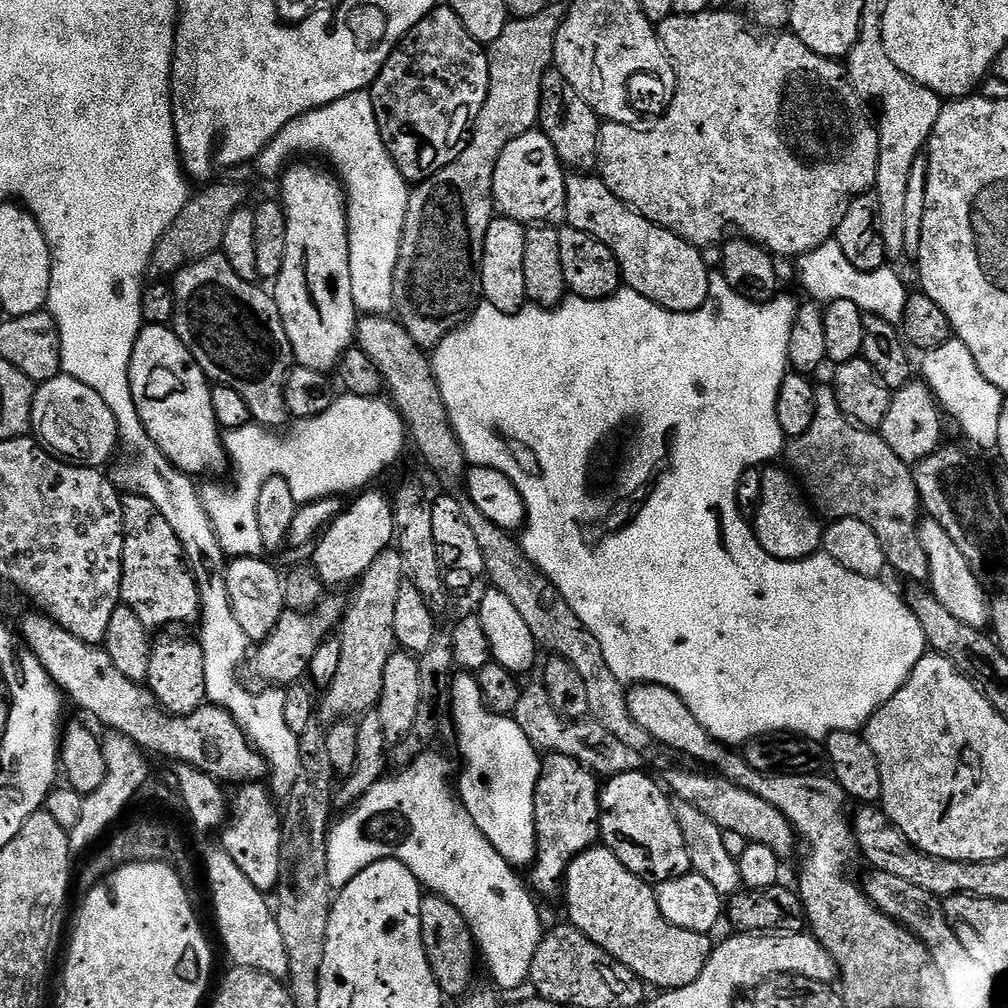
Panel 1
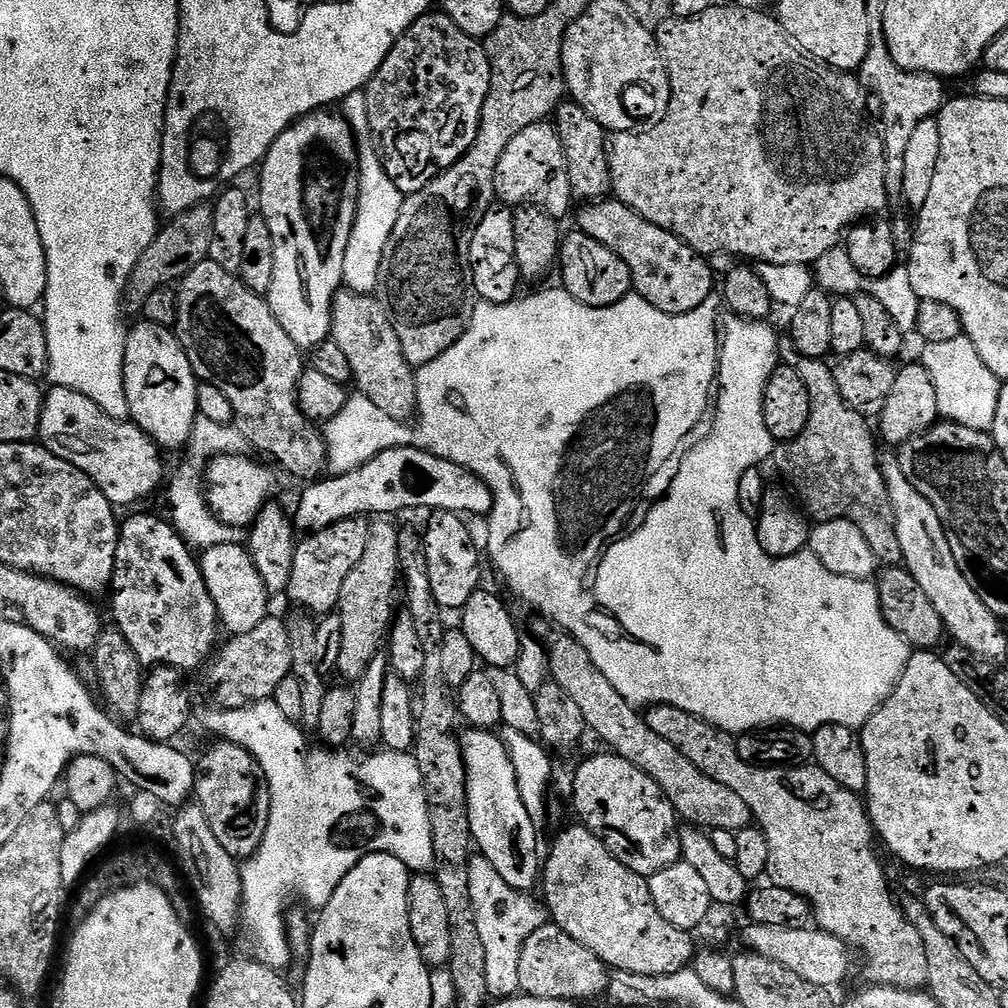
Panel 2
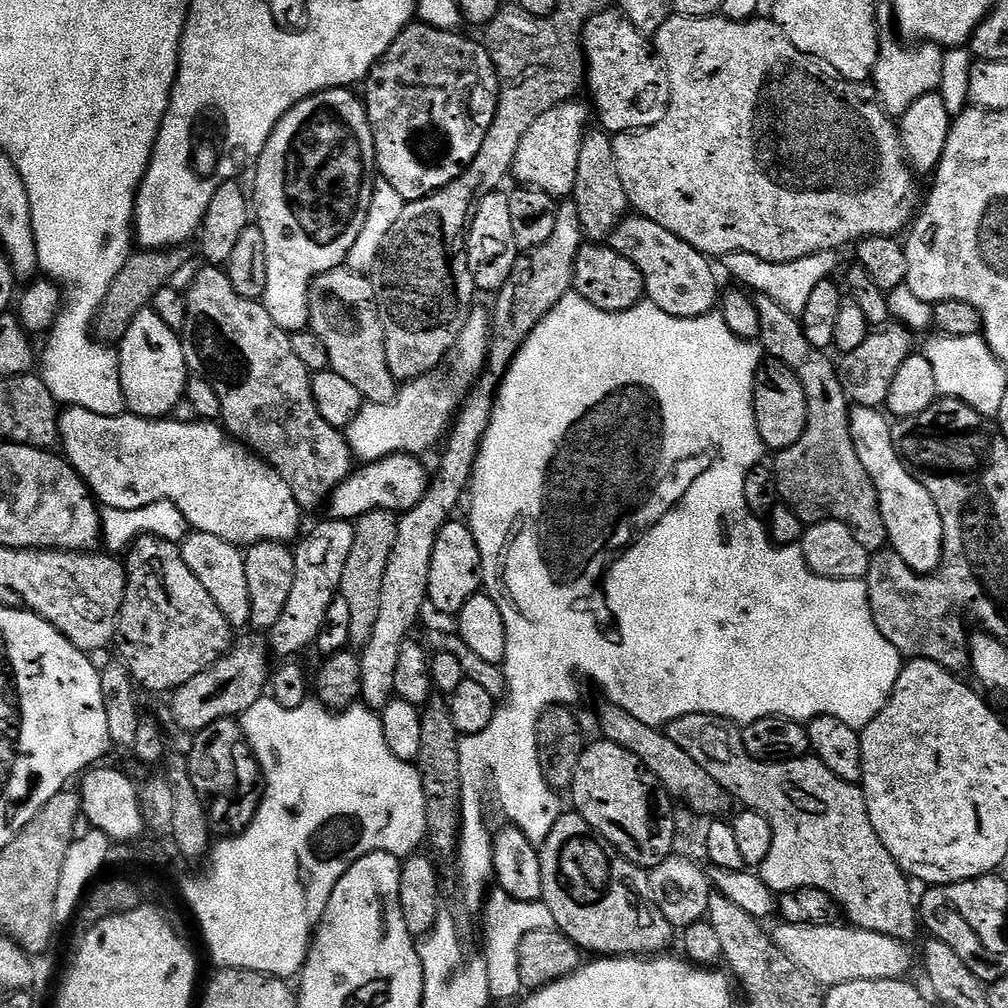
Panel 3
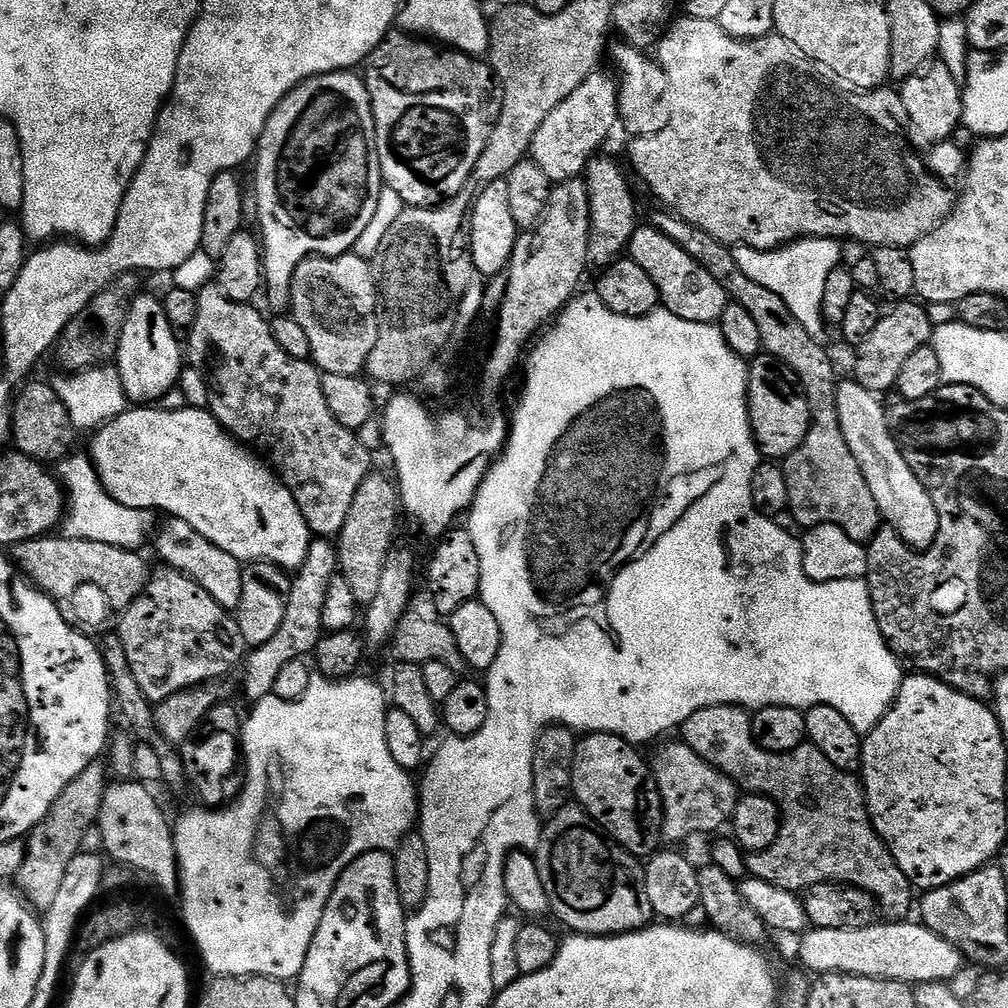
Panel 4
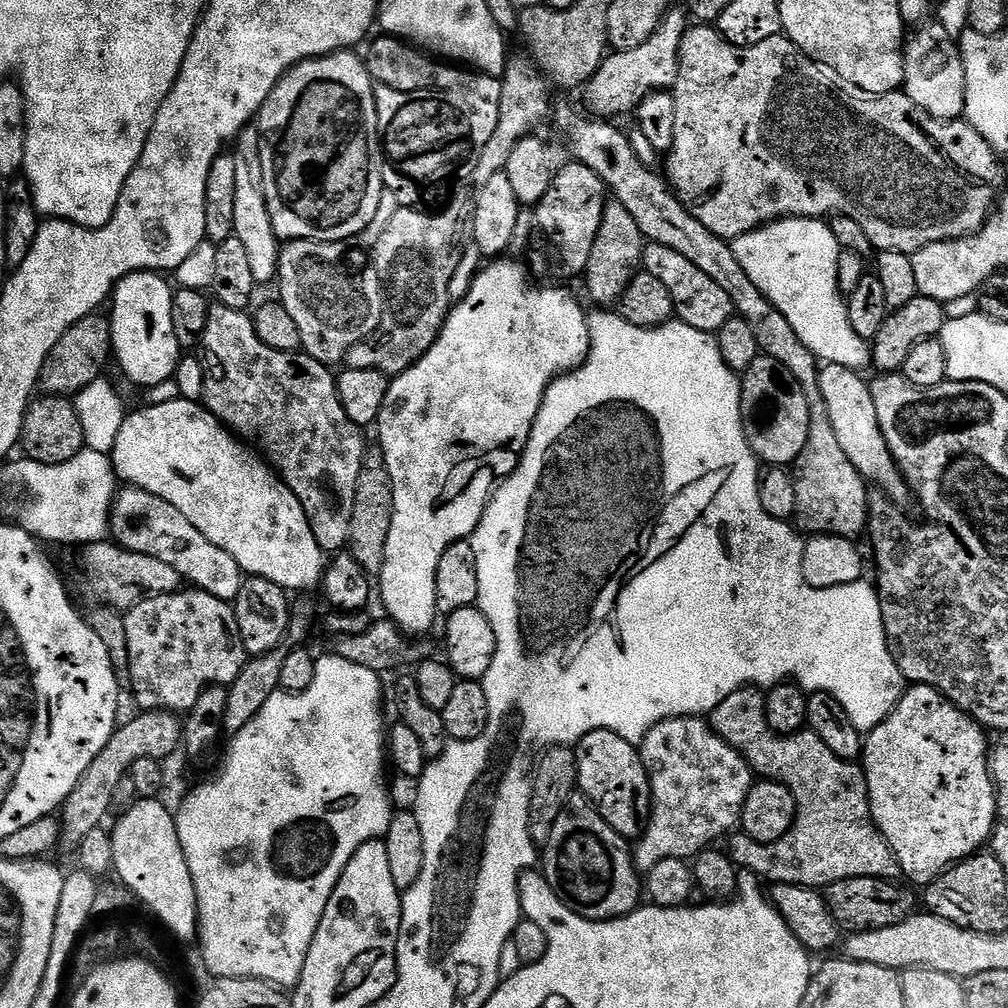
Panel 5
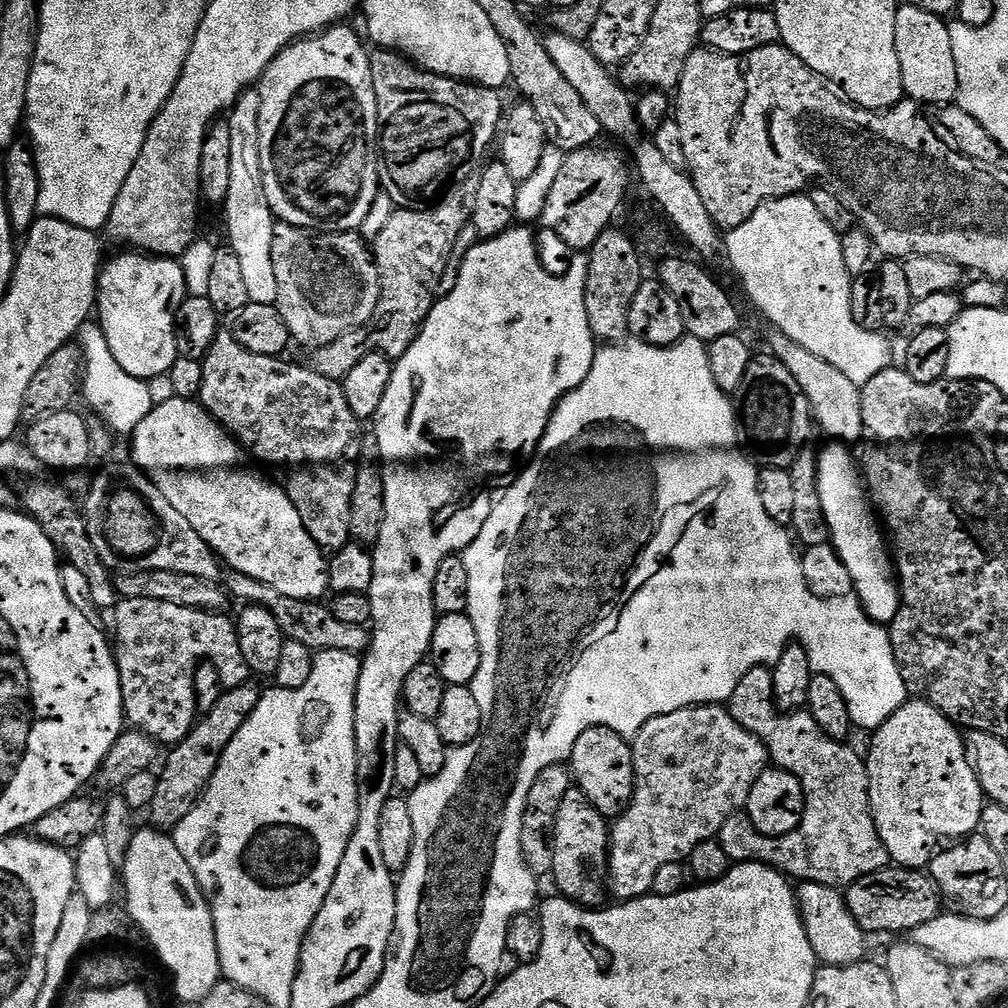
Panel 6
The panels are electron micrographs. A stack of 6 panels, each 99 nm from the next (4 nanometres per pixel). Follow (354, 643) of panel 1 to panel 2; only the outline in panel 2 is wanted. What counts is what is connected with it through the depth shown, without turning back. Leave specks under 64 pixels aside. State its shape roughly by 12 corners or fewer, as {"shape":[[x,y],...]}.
{"shape":[[391,519],[371,521],[342,582],[336,672],[355,682],[381,655],[401,579]]}

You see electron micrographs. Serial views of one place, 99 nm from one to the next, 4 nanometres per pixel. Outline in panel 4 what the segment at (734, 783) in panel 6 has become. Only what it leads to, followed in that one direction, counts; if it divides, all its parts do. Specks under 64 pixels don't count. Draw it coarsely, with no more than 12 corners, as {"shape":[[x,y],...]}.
{"shape":[[683,742],[650,760],[664,818],[680,846],[729,823],[734,795]]}

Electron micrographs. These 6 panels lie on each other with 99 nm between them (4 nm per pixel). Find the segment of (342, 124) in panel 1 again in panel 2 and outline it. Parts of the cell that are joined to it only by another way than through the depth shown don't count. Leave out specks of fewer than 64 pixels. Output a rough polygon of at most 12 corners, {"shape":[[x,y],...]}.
{"shape":[[367,91],[342,115],[359,141],[343,287],[372,294],[404,205],[372,141]]}

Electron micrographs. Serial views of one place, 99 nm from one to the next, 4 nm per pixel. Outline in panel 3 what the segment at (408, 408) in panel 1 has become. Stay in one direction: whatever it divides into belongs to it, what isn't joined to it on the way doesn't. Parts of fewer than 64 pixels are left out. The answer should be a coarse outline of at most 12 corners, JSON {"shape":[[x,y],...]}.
{"shape":[[341,266],[313,276],[310,330],[329,369],[388,404],[376,291]]}

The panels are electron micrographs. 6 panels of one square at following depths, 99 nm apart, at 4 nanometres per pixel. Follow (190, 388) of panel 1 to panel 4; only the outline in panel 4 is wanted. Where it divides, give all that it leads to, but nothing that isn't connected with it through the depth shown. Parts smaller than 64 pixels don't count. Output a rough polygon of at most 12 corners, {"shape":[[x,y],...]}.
{"shape":[[161,297],[131,301],[114,367],[129,401],[177,387],[182,344]]}

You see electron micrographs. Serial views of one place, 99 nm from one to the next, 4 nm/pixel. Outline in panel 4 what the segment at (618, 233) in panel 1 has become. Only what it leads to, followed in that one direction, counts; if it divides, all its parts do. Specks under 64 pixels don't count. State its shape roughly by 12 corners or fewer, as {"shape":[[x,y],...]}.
{"shape":[[655,226],[627,255],[686,322],[716,324],[728,291]]}

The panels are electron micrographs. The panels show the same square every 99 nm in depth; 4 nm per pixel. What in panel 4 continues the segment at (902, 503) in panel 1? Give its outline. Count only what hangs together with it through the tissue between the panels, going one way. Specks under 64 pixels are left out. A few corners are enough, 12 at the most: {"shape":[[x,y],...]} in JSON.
{"shape":[[675,214],[654,226],[754,318],[800,378],[812,426],[783,461],[787,511],[867,545],[882,528],[840,433],[828,352],[732,248]]}

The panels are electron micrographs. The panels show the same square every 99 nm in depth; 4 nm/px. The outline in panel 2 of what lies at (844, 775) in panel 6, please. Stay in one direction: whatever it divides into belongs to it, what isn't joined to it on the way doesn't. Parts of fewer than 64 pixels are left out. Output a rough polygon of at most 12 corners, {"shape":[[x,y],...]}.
{"shape":[[678,706],[654,734],[730,786],[771,887],[864,952],[869,985],[927,989],[865,801],[821,768],[759,768]]}

